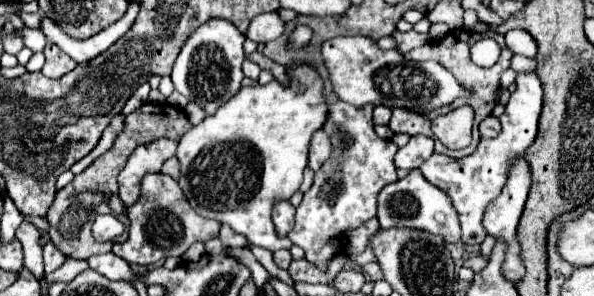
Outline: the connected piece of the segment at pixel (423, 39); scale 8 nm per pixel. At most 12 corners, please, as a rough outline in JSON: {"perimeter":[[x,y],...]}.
{"perimeter":[[392,32],[396,50],[400,54],[412,48],[424,46],[428,34],[410,32]]}

